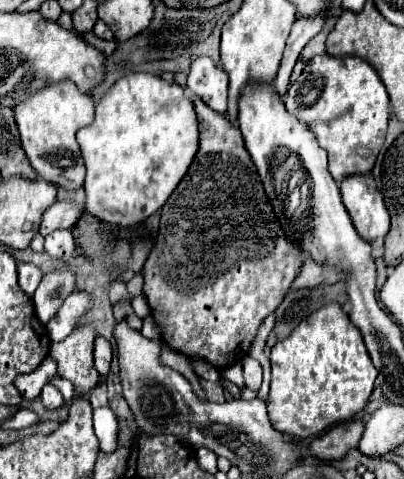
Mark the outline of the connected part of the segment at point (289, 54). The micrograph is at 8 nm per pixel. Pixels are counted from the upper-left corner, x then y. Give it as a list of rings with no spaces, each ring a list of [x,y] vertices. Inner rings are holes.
[[[299,17],[293,23],[291,35],[287,39],[287,47],[285,47],[285,53],[283,53],[277,77],[275,77],[275,89],[277,89],[279,95],[285,95],[287,87],[289,87],[289,75],[293,71],[293,65],[295,65],[299,53],[303,51],[307,41],[311,37],[315,37],[323,29],[323,23],[325,21],[319,21],[319,17]]]

